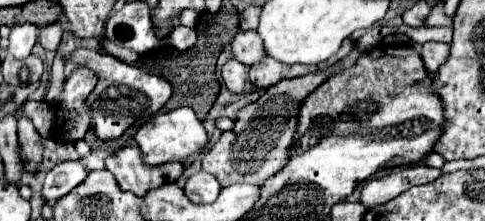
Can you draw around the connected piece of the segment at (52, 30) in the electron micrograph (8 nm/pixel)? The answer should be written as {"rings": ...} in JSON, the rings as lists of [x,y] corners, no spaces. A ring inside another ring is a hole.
{"rings":[[[60,22],[58,24],[50,24],[46,28],[40,28],[40,44],[42,44],[44,50],[56,52],[56,48],[60,44],[60,38],[62,38],[62,26],[60,26]]]}

